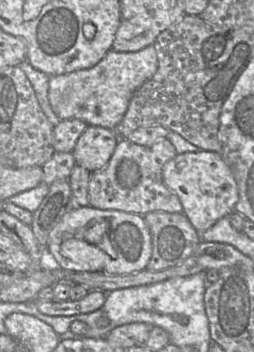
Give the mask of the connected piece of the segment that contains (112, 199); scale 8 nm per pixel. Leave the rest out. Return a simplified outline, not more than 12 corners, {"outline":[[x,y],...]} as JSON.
{"outline":[[120,138],[91,173],[89,205],[182,213],[162,168],[177,155]]}

